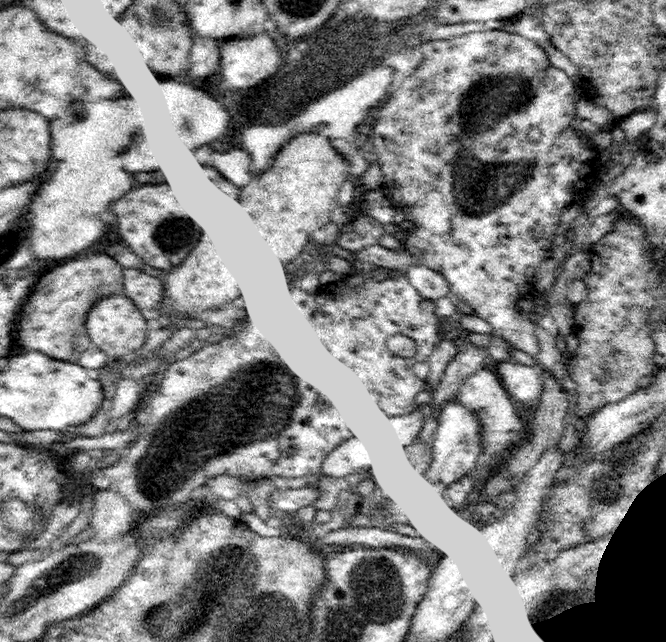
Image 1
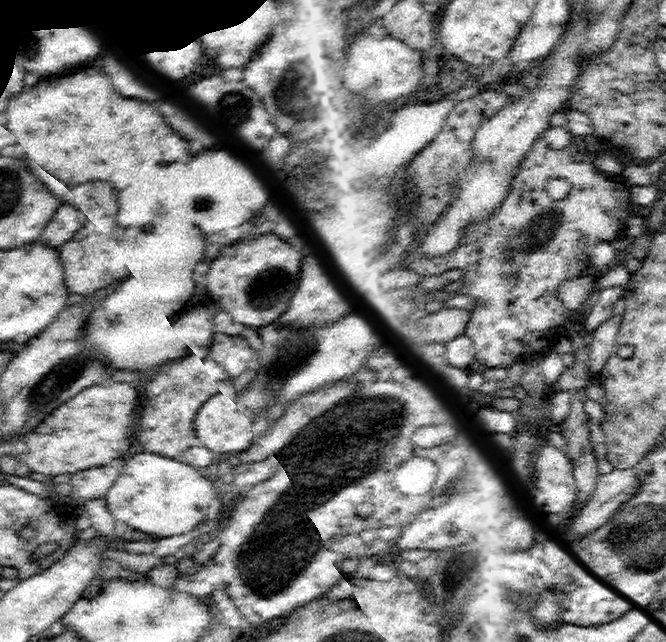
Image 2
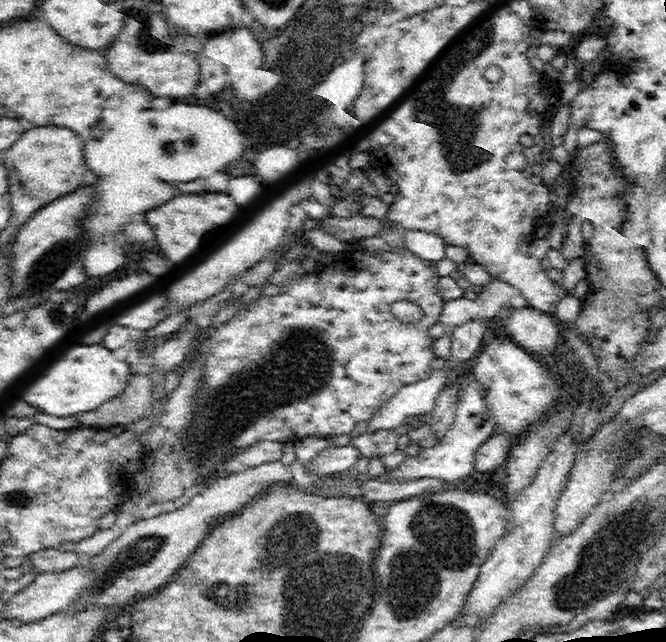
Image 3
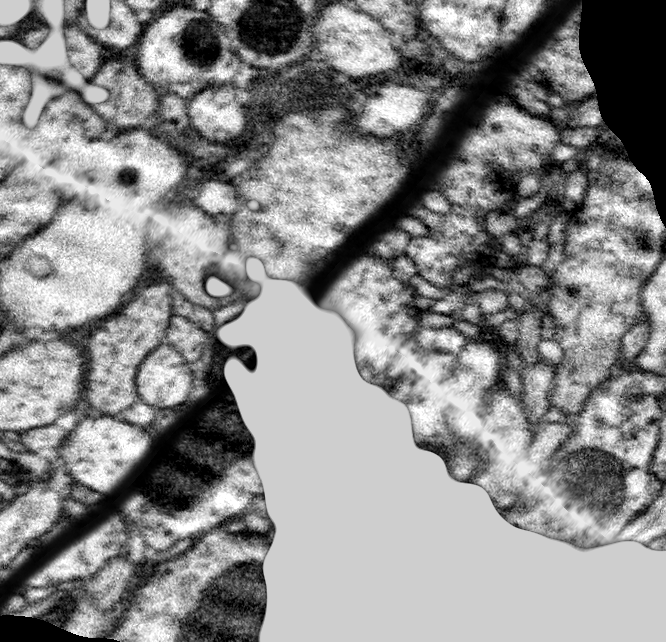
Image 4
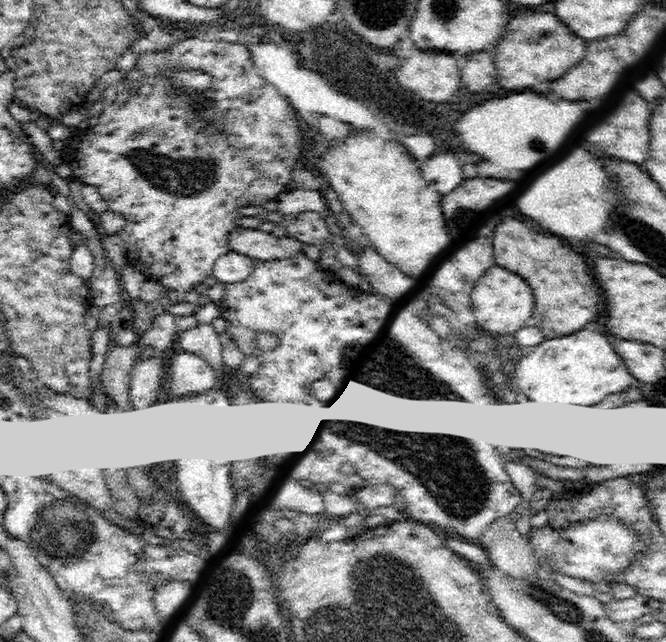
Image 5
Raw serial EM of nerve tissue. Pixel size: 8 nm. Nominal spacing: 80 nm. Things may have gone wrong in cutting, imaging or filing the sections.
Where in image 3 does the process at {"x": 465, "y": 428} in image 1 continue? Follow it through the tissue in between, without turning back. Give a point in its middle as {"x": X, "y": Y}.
{"x": 451, "y": 460}

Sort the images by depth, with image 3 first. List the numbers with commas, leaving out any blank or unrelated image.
3, 1, 5, 2, 4

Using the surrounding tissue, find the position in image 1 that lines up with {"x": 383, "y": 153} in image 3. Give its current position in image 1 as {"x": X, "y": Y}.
{"x": 395, "y": 187}

